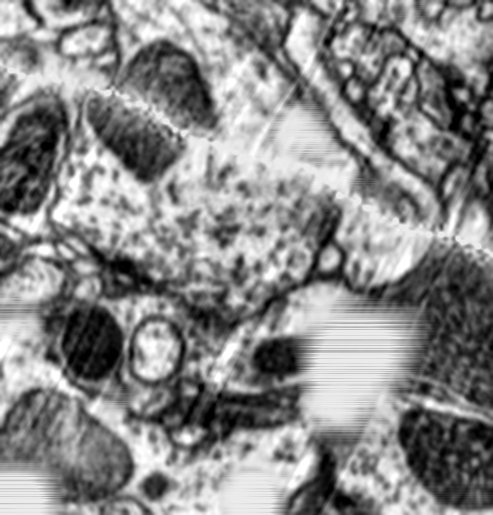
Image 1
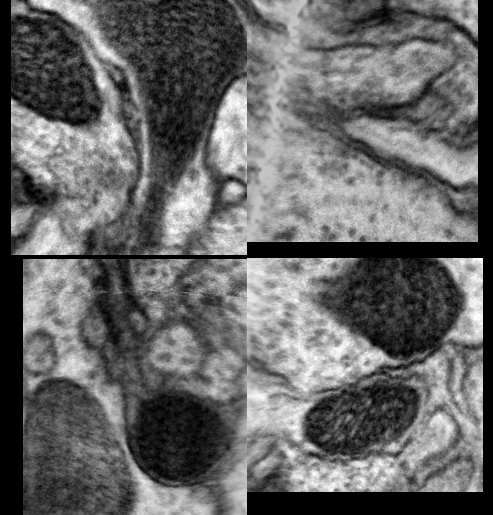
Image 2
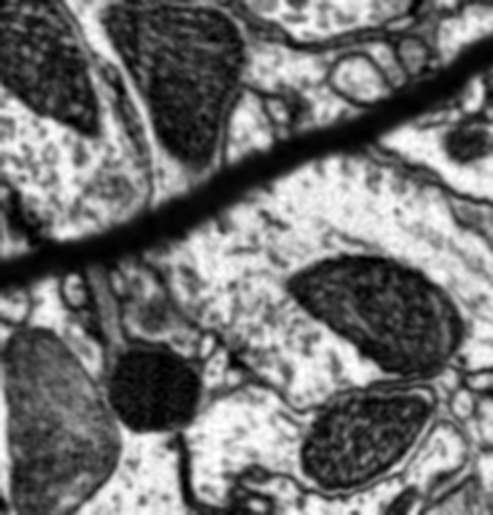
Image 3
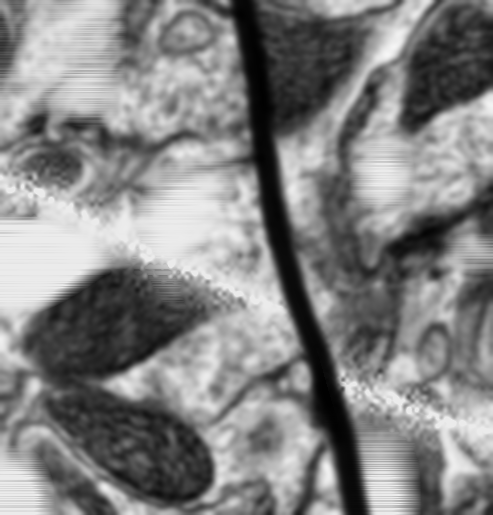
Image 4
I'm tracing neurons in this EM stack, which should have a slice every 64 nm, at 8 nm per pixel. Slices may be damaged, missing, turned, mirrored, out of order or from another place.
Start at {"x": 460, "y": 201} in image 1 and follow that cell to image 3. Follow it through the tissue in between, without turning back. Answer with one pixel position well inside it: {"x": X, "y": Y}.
{"x": 280, "y": 112}

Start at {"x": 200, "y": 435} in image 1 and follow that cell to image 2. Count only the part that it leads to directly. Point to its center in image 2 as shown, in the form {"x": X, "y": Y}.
{"x": 96, "y": 327}

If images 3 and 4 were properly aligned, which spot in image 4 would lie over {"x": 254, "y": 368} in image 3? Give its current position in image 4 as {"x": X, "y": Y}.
{"x": 256, "y": 383}

